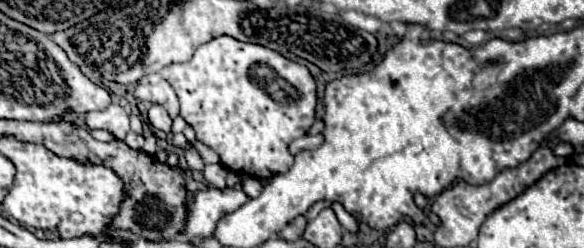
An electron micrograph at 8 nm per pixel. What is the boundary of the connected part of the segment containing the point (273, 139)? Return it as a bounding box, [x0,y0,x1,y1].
[168,36,318,180]

